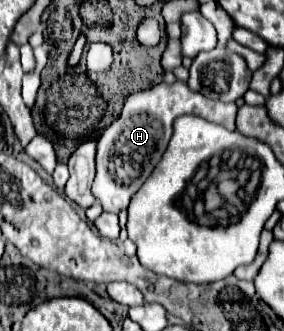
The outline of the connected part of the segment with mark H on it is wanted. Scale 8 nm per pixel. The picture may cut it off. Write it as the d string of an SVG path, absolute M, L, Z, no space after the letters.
M165 82L143 90L135 92L125 100L121 116L103 132L103 136L97 142L97 176L93 182L93 196L95 200L103 206L105 212L119 214L121 210L127 210L129 200L141 188L141 184L149 178L149 172L159 164L171 136L173 136L173 122L175 118L183 114L193 114L201 116L205 120L217 122L231 132L237 130L235 126L235 116L237 116L237 106L233 102L217 102L201 96L199 92L191 92L185 82L175 82L167 86Z

